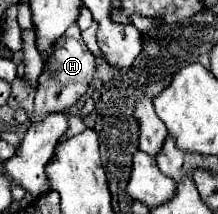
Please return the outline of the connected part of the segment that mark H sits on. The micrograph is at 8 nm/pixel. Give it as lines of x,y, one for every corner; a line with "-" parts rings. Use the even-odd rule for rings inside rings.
74,24
68,28
68,32
56,42
56,50
50,56
52,66
50,74
42,74
40,76
40,86
36,90
36,100
34,100
34,114
30,116
30,126
42,122
48,114
56,114
56,112
66,112
70,106
74,106
88,90
92,78
94,78
94,56
92,52
86,48
86,44
80,38
80,28

